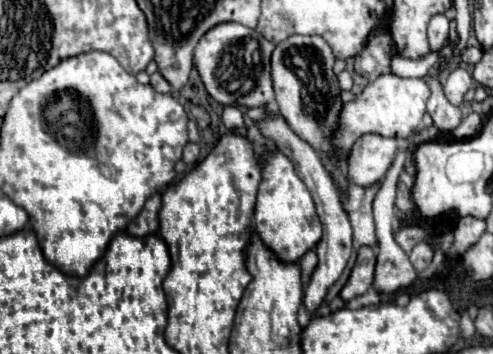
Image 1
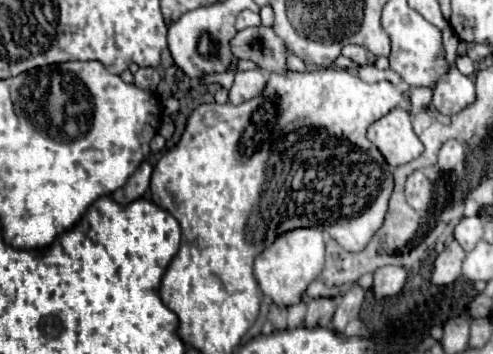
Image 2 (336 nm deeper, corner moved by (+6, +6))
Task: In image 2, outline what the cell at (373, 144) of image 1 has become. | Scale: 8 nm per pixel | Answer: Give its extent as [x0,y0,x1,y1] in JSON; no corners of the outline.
[368,108,424,168]

